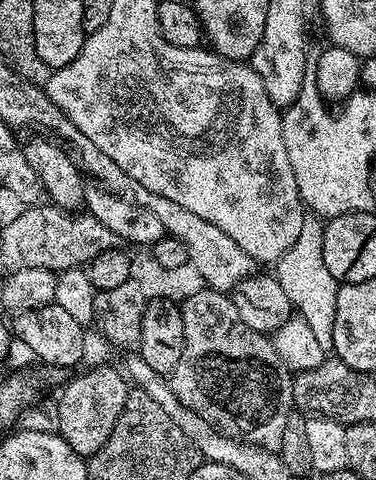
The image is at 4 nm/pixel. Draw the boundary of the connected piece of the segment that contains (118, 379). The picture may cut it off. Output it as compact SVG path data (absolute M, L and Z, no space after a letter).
M110 365L86 369L79 377L72 378L58 397L56 432L59 437L66 440L68 447L72 447L72 451L76 451L84 458L90 458L104 447L120 413L124 410L131 386L127 378L119 373Z

